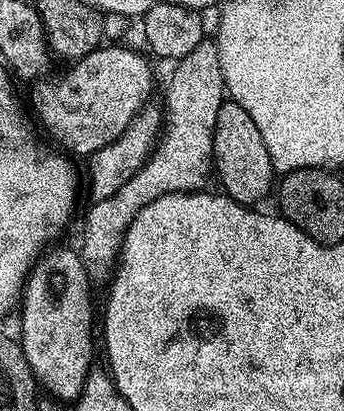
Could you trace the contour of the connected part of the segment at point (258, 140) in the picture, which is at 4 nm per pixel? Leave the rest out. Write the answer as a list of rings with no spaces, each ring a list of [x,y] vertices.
[[[226,100],[220,106],[218,120],[214,128],[214,148],[212,149],[214,170],[220,173],[223,193],[244,206],[255,207],[268,193],[274,190],[274,171],[266,142],[258,132],[258,127],[249,112],[233,100]]]

